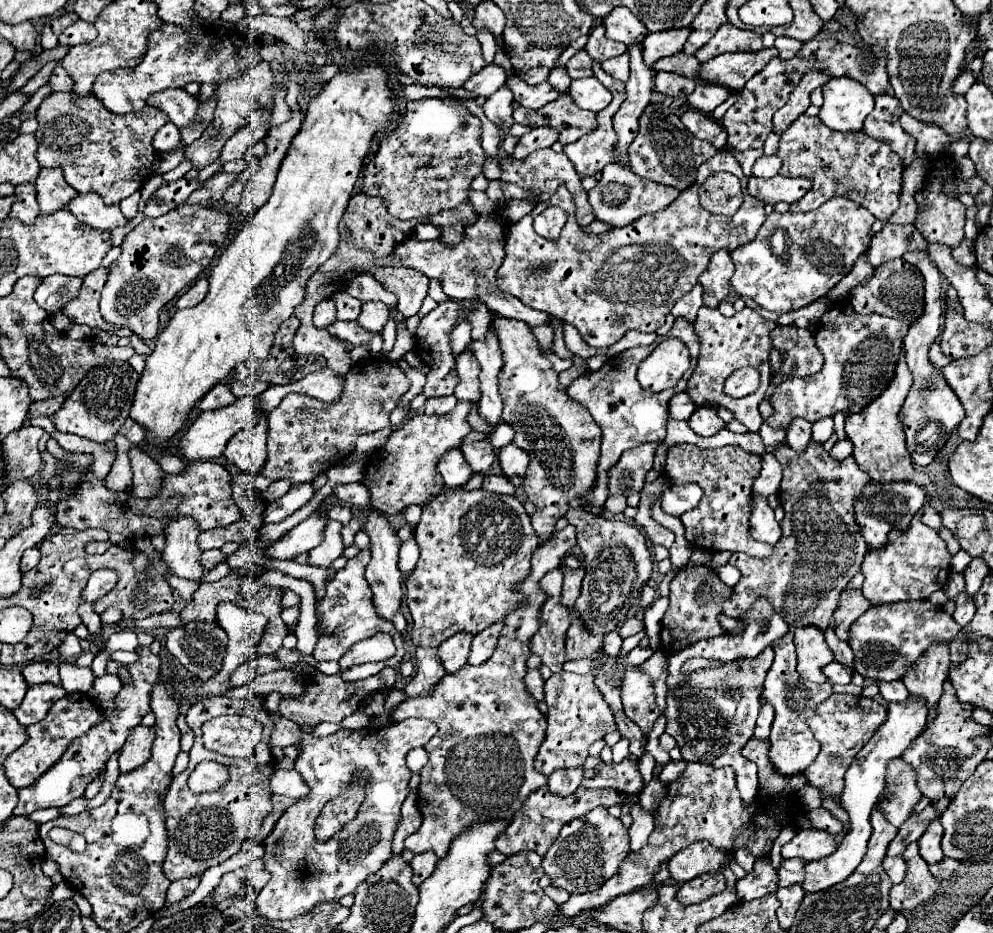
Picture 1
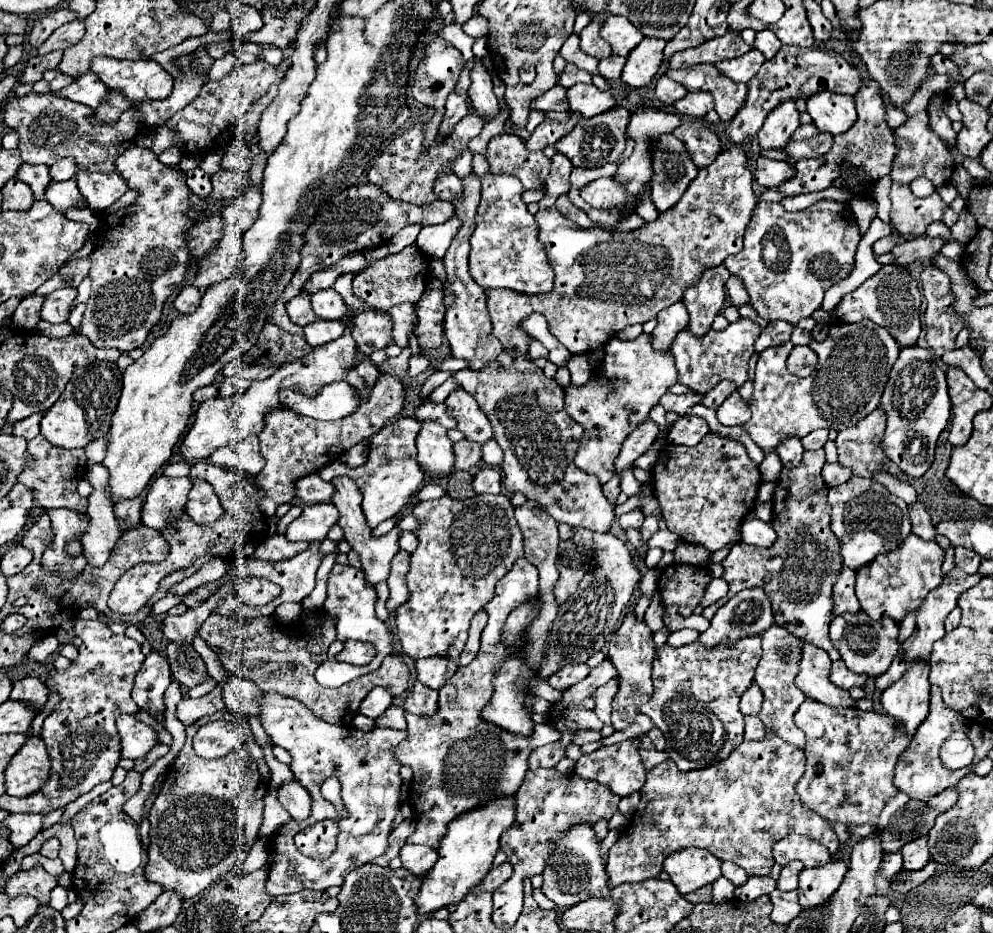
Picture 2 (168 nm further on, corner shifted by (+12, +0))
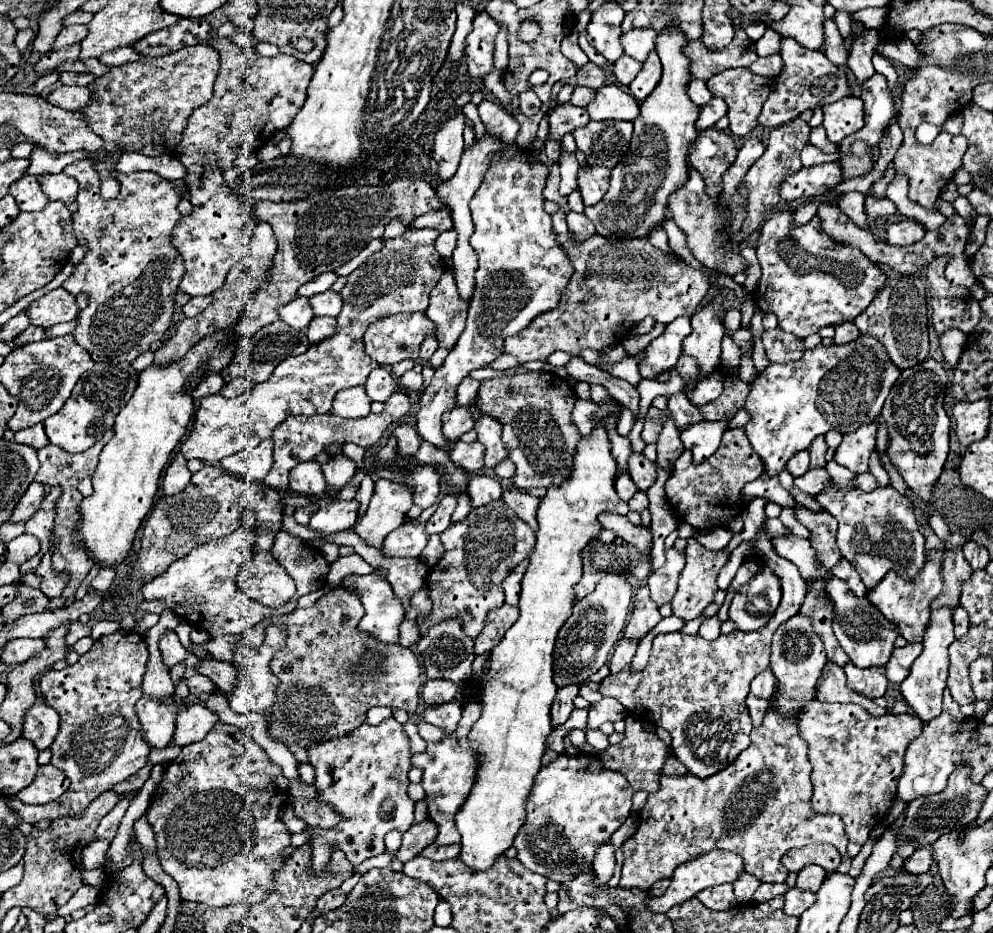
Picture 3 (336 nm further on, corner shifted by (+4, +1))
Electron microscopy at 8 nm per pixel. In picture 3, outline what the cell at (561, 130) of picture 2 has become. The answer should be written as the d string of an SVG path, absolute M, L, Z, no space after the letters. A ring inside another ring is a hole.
M564 103L558 109L554 109L548 119L550 119L550 133L548 133L550 141L560 141L566 133L584 127L590 121L588 111L584 107L572 107L570 103Z

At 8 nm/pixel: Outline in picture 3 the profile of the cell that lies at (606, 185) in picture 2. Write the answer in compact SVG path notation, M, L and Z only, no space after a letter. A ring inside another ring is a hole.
M590 167L588 171L578 171L578 187L584 205L596 205L608 191L610 171L604 167Z

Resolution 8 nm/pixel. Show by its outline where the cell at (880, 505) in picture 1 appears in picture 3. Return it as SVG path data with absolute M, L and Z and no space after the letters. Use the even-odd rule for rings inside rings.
M876 487L866 493L862 489L832 489L816 497L816 501L838 519L838 547L842 557L848 559L864 585L872 589L890 569L900 575L914 577L916 571L924 565L924 535L918 529L912 503L898 493L894 487ZM886 539L886 549L882 547Z

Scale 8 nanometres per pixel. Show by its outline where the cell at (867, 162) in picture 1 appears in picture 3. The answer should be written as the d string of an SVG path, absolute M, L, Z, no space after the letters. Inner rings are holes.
M814 127L810 131L810 145L814 145L816 149L820 149L822 153L836 153L838 151L838 145L828 139L824 127Z

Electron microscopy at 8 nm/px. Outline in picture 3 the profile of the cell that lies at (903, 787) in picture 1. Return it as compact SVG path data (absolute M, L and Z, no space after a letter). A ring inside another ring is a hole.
M812 699L806 703L802 715L798 717L800 737L808 743L808 759L812 763L812 809L816 813L836 813L846 825L846 835L850 841L864 845L870 831L884 821L888 807L896 799L896 785L904 771L904 751L922 731L920 717L912 713L904 715L882 715L874 717L860 705L842 703L822 703Z

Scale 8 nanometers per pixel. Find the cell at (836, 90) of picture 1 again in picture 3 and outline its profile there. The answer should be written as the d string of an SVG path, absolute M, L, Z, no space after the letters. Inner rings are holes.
M844 97L828 107L822 107L822 111L824 129L828 139L834 143L840 143L844 137L856 133L864 125L864 103L860 97Z

